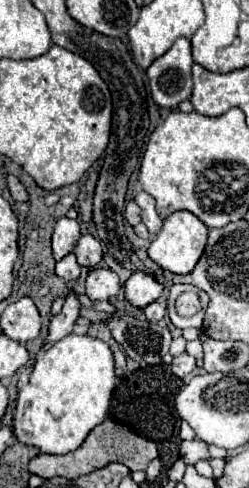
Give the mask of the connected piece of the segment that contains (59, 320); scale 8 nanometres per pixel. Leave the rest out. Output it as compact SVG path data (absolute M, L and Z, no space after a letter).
M69 294L65 298L65 304L61 308L59 314L53 314L51 320L49 320L49 334L45 338L45 344L43 344L43 350L51 348L57 340L61 340L63 336L71 334L73 328L75 328L75 320L79 318L79 300L75 298L75 294Z

